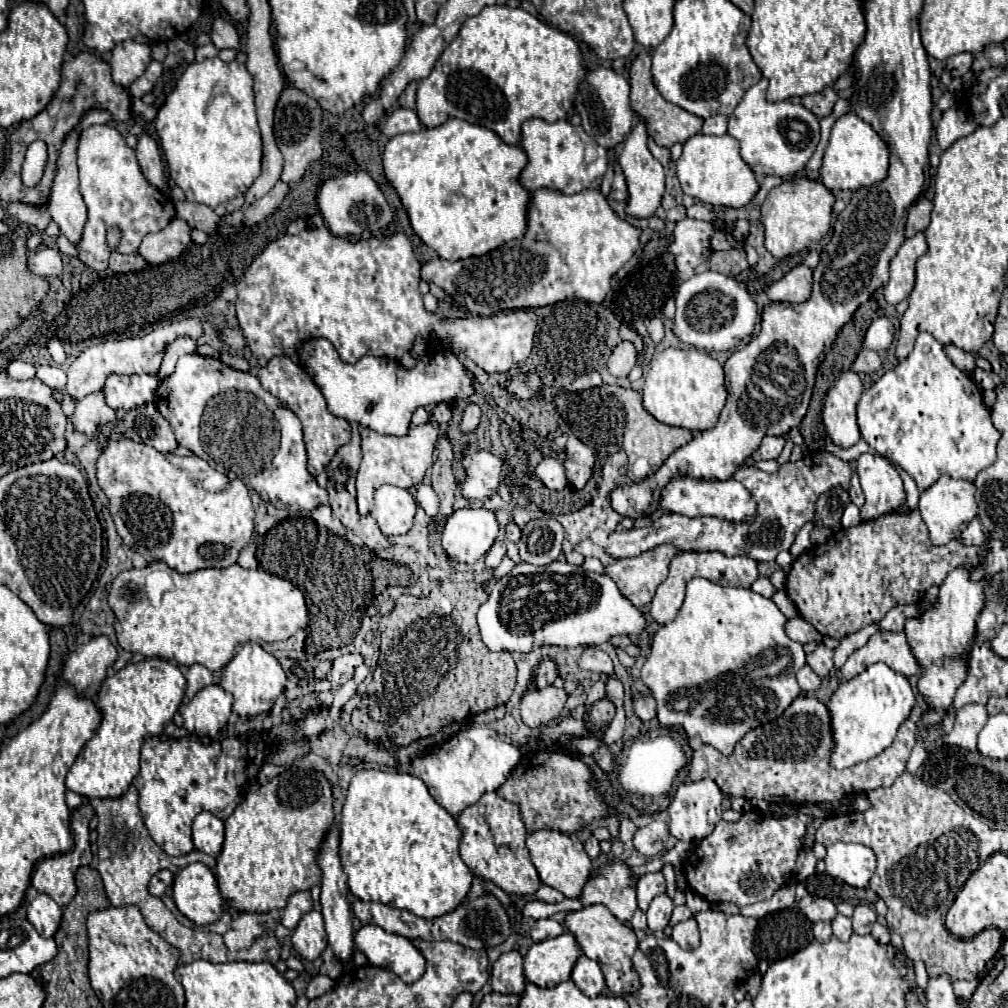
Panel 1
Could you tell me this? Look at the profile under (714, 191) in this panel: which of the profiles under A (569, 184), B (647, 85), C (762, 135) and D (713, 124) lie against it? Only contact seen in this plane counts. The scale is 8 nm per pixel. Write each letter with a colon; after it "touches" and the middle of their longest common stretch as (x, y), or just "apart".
A: apart
B: touches (692, 135)
C: touches (740, 154)
D: touches (713, 134)

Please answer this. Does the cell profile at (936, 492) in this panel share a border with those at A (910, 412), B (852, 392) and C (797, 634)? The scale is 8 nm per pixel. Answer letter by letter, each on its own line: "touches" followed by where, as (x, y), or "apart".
A: touches (950, 477)
B: apart
C: apart

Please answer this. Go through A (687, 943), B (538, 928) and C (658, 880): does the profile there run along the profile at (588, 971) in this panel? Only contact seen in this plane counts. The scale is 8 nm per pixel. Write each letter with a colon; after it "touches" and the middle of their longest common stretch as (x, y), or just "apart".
A: apart
B: apart
C: apart

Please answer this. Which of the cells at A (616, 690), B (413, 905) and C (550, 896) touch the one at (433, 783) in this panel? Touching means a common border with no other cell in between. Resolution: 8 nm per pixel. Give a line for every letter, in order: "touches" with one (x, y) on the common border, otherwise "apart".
A: apart
B: touches (432, 796)
C: apart

